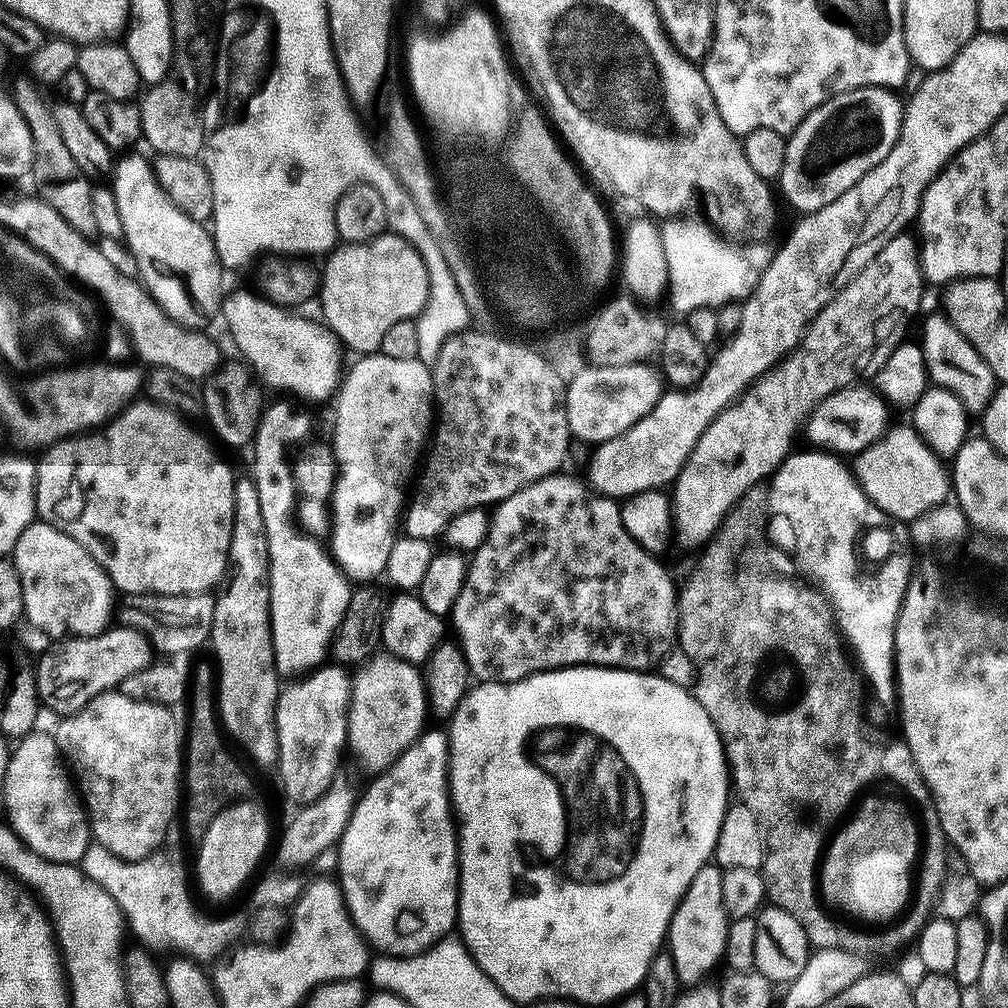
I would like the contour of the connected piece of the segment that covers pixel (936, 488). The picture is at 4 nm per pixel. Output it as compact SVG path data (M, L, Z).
M911 426L891 427L869 448L855 453L854 460L854 475L860 489L893 521L917 520L949 499L950 472L945 461Z

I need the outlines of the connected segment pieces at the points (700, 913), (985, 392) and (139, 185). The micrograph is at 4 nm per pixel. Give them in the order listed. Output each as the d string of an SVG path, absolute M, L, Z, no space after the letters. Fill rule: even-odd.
M709 862L694 874L690 886L678 902L672 915L666 937L666 951L672 957L681 985L696 986L716 963L725 959L728 925L726 906L722 902L722 878L724 873L719 864Z
M938 314L925 318L922 347L929 381L937 388L945 388L953 392L969 414L983 413L984 407L991 402L992 395L998 387L997 378L990 370L990 366L982 362L978 350L974 350L972 343L955 328L946 315Z
M124 154L124 156L115 161L114 167L110 173L110 189L111 192L116 199L118 214L121 216L121 224L124 227L122 240L126 245L128 251L132 253L133 258L136 260L136 269L135 271L138 273L139 279L142 281L145 288L148 289L148 293L156 299L156 305L171 320L175 320L177 324L184 325L185 328L194 328L197 330L207 329L208 319L211 318L212 315L219 313L222 308L222 291L220 292L220 272L222 273L222 265L220 263L220 258L216 254L216 241L212 239L209 229L205 227L201 221L191 220L190 217L187 216L182 210L178 210L178 206L174 206L174 202L170 202L170 198L165 192L162 190L162 186L156 181L156 174L151 163L148 164L143 160L140 156L128 156L132 154Z

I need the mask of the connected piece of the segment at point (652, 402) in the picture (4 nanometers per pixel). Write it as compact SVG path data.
M587 366L565 387L569 433L590 444L604 443L621 436L634 422L641 420L657 404L662 388L648 378L648 366Z

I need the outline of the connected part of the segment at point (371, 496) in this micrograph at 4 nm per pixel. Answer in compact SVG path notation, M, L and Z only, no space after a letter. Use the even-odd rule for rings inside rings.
M364 354L352 369L347 369L335 397L336 404L336 462L338 475L336 489L332 492L330 512L334 514L330 552L341 572L352 582L368 582L371 576L380 576L390 555L394 539L392 519L401 515L406 504L404 480L411 481L418 461L426 448L430 429L434 424L434 397L432 394L432 369L419 358L406 360L379 354Z

